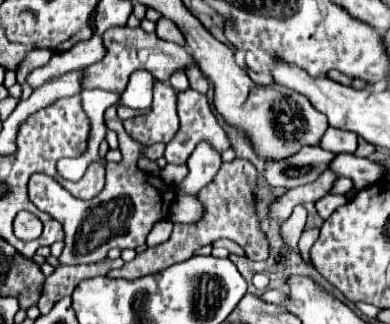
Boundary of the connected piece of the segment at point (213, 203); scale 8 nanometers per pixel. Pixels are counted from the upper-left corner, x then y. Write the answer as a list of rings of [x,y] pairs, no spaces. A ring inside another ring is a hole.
[[[234,159],[232,163],[224,163],[220,167],[218,175],[214,177],[214,181],[198,193],[198,201],[204,207],[204,215],[200,221],[190,223],[190,225],[176,223],[174,231],[166,243],[148,247],[146,251],[138,253],[134,261],[126,263],[122,269],[114,269],[112,273],[108,273],[108,277],[138,279],[144,275],[158,273],[170,265],[190,259],[200,247],[212,245],[214,241],[218,241],[222,237],[238,243],[252,261],[266,261],[270,255],[270,245],[268,245],[266,233],[260,229],[260,221],[256,215],[256,197],[254,197],[256,185],[258,185],[258,171],[250,161]]]

